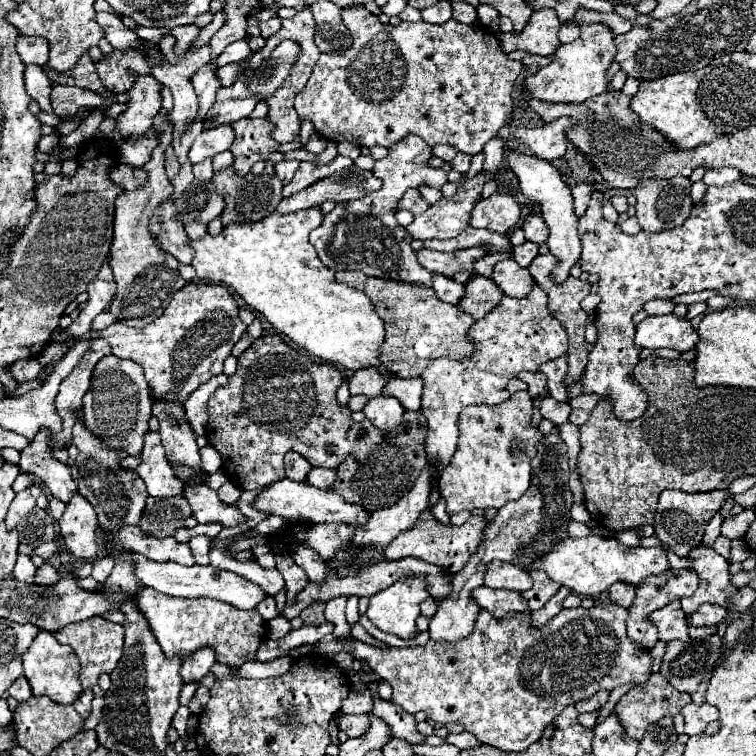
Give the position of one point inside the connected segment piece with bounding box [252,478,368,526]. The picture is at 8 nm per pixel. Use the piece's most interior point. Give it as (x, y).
(295, 501)

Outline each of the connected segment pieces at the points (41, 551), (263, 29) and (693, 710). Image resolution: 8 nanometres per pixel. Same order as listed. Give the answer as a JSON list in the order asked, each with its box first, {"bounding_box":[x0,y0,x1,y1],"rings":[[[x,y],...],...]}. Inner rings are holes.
[{"bounding_box":[34,540,60,560],"rings":[[[50,540],[48,544],[42,544],[42,546],[38,546],[38,548],[34,550],[34,554],[40,556],[40,558],[44,558],[44,560],[50,560],[50,558],[54,556],[56,548],[58,548],[58,542],[60,542],[60,540]]]},{"bounding_box":[260,16,280,38],"rings":[[[274,16],[274,18],[270,18],[268,22],[260,22],[260,34],[264,36],[264,38],[270,38],[272,34],[276,34],[278,30],[280,30],[280,18],[278,16]]]},{"bounding_box":[680,704,718,736],"rings":[[[688,704],[680,710],[680,714],[686,718],[686,734],[696,736],[702,734],[704,728],[718,718],[718,710],[712,704]]]}]

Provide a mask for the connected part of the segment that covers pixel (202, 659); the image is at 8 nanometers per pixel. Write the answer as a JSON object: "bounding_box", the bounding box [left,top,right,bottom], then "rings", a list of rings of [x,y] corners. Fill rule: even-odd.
{"bounding_box":[182,646,214,684],"rings":[[[208,646],[204,650],[198,650],[196,654],[192,654],[192,658],[188,658],[188,662],[182,662],[182,682],[184,684],[200,684],[202,678],[208,674],[208,670],[214,664],[214,654],[212,650],[208,650]]]}

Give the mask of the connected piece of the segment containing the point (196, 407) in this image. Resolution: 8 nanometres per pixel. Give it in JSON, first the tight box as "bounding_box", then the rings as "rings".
{"bounding_box":[184,374,226,436],"rings":[[[218,374],[216,378],[210,378],[204,386],[198,386],[192,394],[190,394],[190,398],[188,398],[188,402],[184,404],[184,408],[186,408],[186,418],[188,418],[188,422],[192,424],[192,430],[198,434],[198,436],[202,436],[204,434],[204,428],[206,428],[206,402],[208,402],[208,398],[222,386],[222,384],[226,384],[226,376],[224,374]]]}

